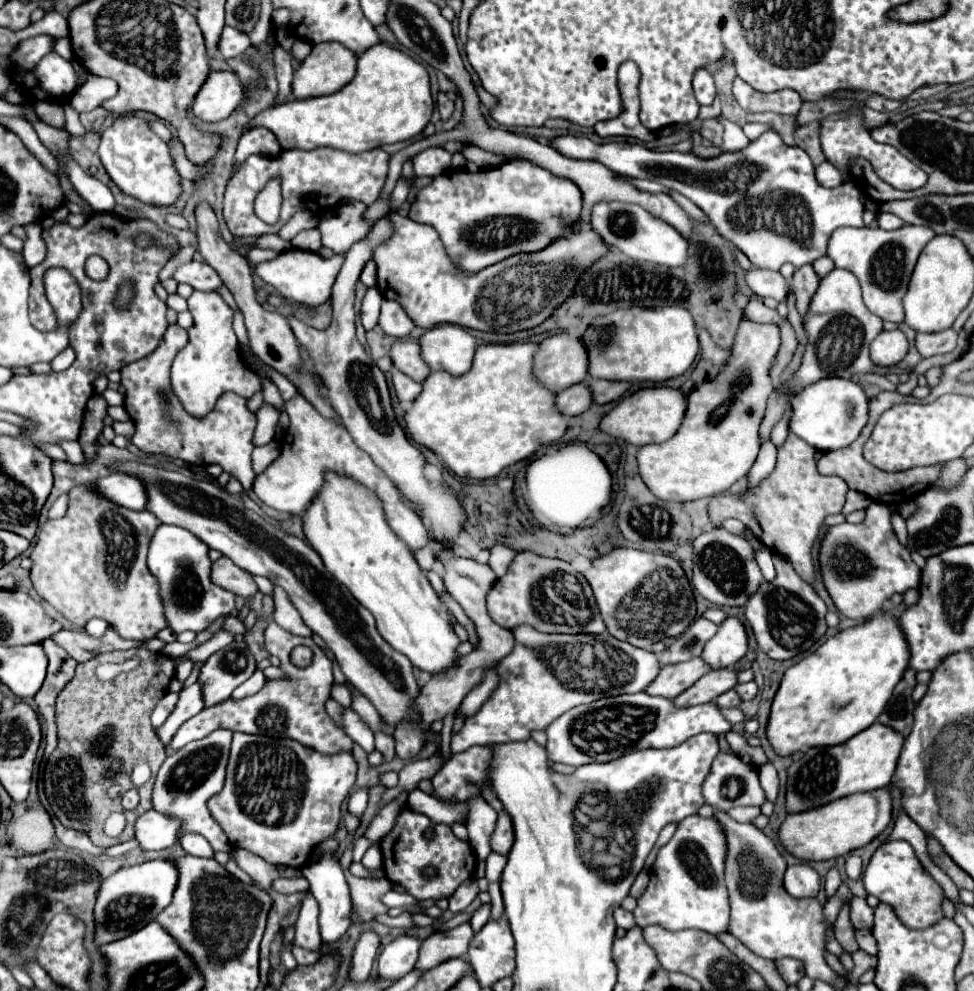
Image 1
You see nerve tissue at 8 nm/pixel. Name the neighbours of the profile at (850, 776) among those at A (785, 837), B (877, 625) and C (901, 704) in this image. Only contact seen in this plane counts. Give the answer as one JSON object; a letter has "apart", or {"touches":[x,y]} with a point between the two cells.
{"A":{"touches":[839,800]},"B":{"touches":[843,742]},"C":{"touches":[891,729]}}

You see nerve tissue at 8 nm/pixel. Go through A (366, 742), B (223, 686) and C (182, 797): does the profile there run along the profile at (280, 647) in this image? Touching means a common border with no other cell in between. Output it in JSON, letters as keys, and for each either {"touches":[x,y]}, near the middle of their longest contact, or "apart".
{"A":{"touches":[348,736]},"B":{"touches":[217,704]},"C":{"touches":[202,737]}}

